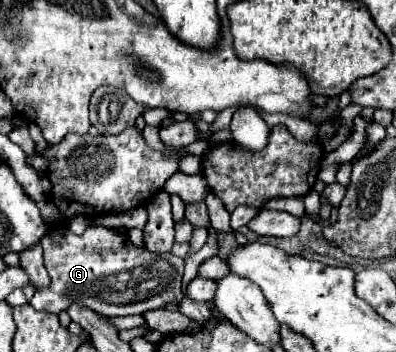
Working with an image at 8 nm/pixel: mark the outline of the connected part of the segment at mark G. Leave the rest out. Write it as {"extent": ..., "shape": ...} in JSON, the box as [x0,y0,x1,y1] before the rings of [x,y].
{"extent":[29,224,185,316],"shape":[[[89,224],[83,236],[75,236],[69,228],[57,228],[41,238],[41,246],[51,284],[35,290],[29,300],[35,310],[61,314],[77,300],[103,316],[129,316],[165,308],[167,304],[179,304],[183,298],[181,278],[185,260],[169,252],[153,254],[137,248],[123,230]]]}

